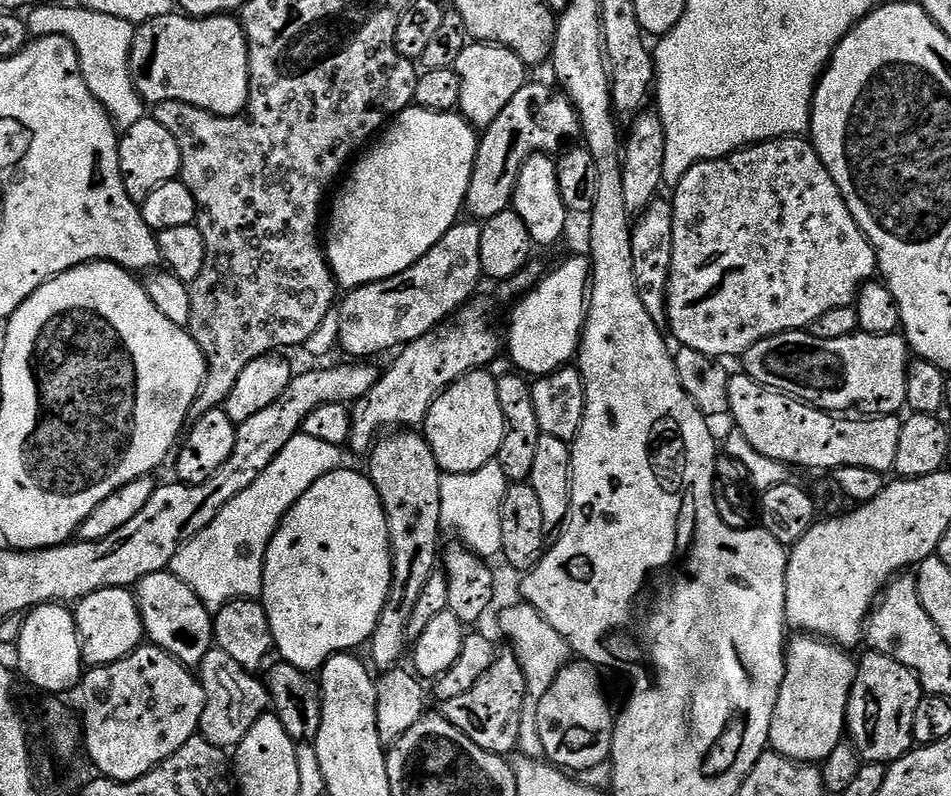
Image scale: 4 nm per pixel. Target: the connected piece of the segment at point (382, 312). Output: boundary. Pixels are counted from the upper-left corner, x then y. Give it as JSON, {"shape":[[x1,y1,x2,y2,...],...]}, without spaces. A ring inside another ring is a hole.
{"shape":[[456,223,425,256,410,266,410,270,351,289,345,295,348,297,339,301,338,348,341,353,349,352,352,355,349,357,356,358,361,352,364,355,361,357,376,358,372,356,379,352,399,350,455,316,477,295,476,287,482,281,481,225,464,223]]}

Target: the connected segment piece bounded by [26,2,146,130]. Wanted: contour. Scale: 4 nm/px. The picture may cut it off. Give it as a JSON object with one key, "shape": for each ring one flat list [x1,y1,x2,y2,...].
{"shape":[[44,2,37,3,36,7,27,13,26,23,29,37,61,36,71,42,78,54,86,86,90,86,94,98,98,98,98,102,108,112,108,117,117,129,129,128,134,126,134,122,145,119,146,105,134,87,128,70,130,50,136,37,133,24,122,18,98,14,79,6,67,8,64,4]]}

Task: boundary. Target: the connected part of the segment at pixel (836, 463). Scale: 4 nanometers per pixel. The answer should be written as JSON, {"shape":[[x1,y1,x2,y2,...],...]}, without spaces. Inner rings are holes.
{"shape":[[746,374,739,375,728,377,730,420,736,423,733,424,735,431,741,432,758,454,766,454,766,458,774,458,789,466,797,464,800,468,835,470,842,466,866,466,866,470,885,474,893,471,902,423,899,415,848,420,852,418,823,412,793,396,763,388]]}

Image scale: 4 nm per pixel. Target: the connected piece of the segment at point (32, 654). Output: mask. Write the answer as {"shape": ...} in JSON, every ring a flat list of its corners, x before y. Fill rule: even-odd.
{"shape":[[60,602,39,604,24,616,19,644,14,652,20,659,20,672,40,692,64,694,82,680,80,639,76,629,76,617,71,607]]}

